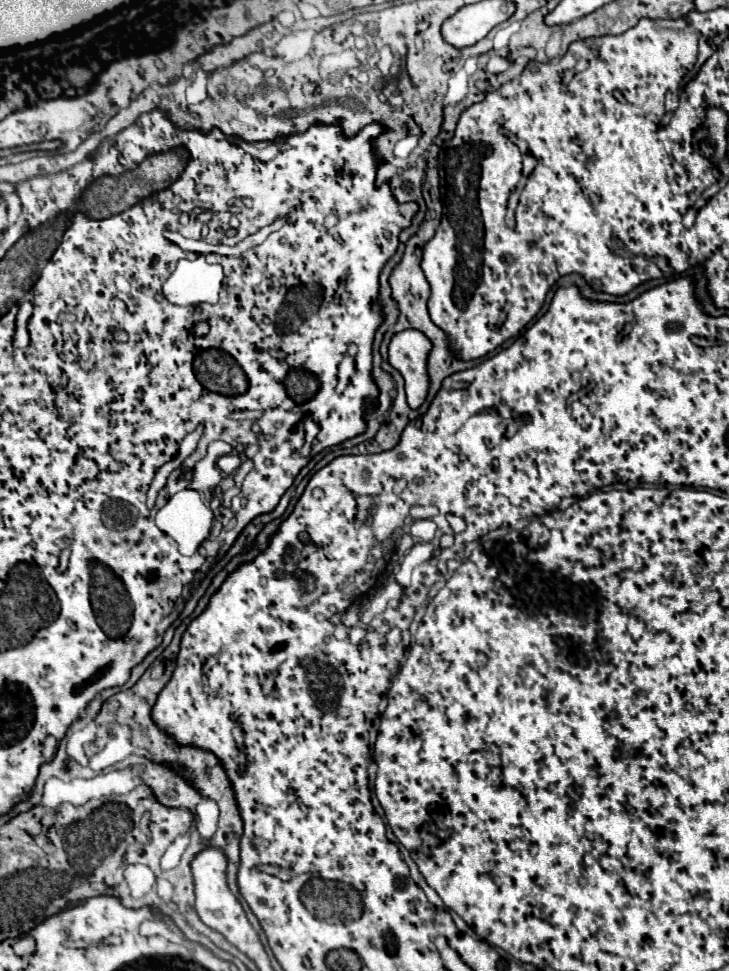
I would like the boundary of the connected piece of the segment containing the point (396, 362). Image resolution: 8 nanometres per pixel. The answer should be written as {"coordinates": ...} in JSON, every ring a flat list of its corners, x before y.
{"coordinates":[[404,330,394,334,388,356,390,364,398,368,406,380,406,398,410,408,420,408,426,400,429,377,426,370,426,356,430,352,430,340,418,330]]}

